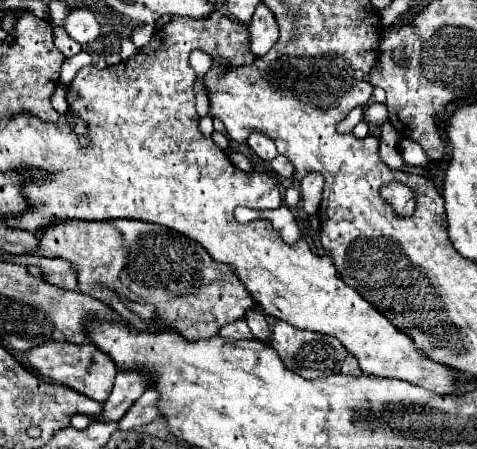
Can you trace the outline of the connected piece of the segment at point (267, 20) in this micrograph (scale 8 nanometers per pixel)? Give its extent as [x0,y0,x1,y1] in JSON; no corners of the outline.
[248,3,278,57]

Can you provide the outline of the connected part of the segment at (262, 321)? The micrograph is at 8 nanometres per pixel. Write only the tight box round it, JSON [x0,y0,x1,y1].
[246,309,270,341]

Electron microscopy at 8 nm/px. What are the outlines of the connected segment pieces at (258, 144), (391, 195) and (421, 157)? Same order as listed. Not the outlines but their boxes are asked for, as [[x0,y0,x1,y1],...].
[[248,131,278,161],[382,183,414,217],[400,139,434,167]]

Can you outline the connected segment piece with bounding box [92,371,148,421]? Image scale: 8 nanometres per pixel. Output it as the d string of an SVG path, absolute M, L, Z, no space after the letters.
M118 371L114 389L110 397L104 401L104 409L92 421L118 421L142 395L148 385L148 377L140 371Z

